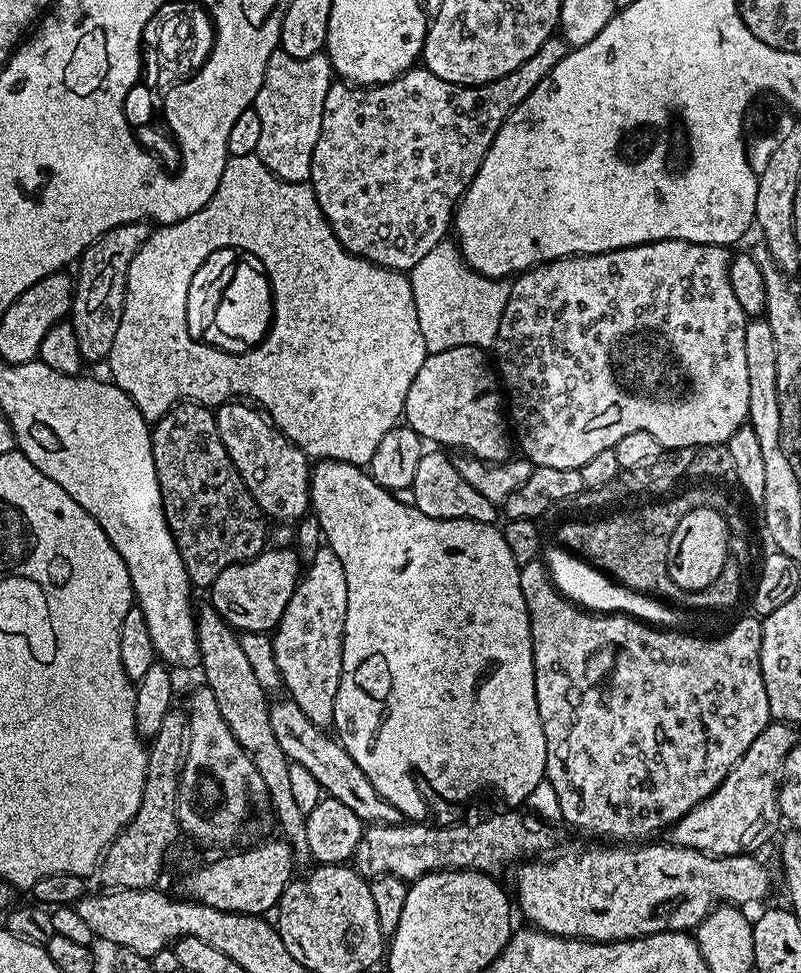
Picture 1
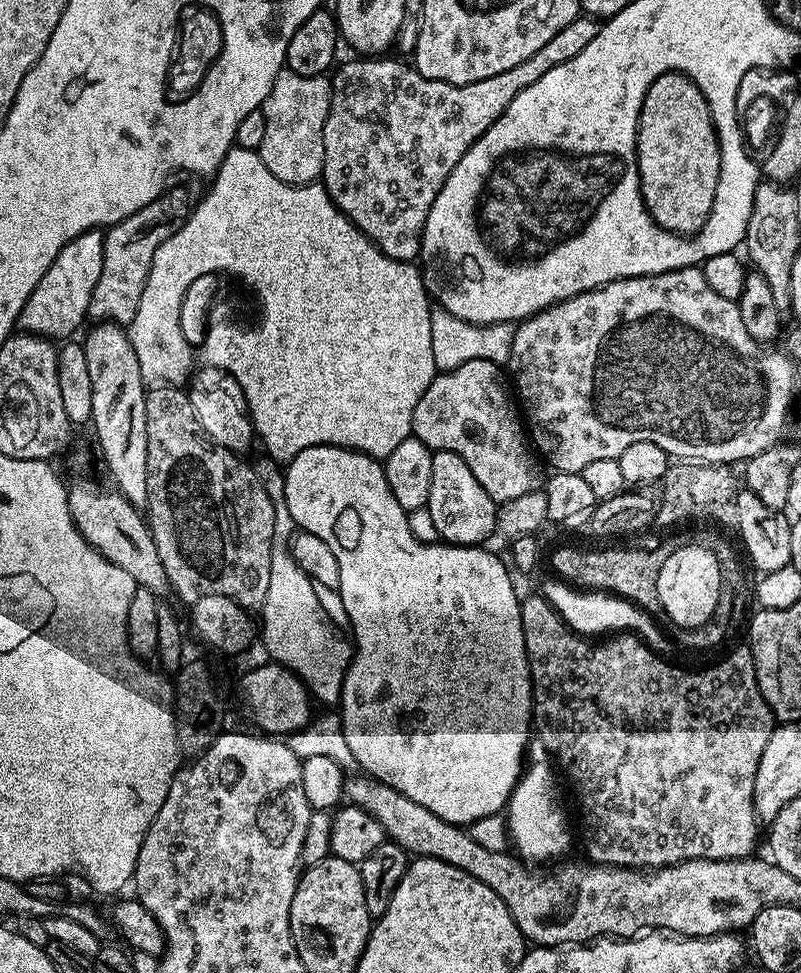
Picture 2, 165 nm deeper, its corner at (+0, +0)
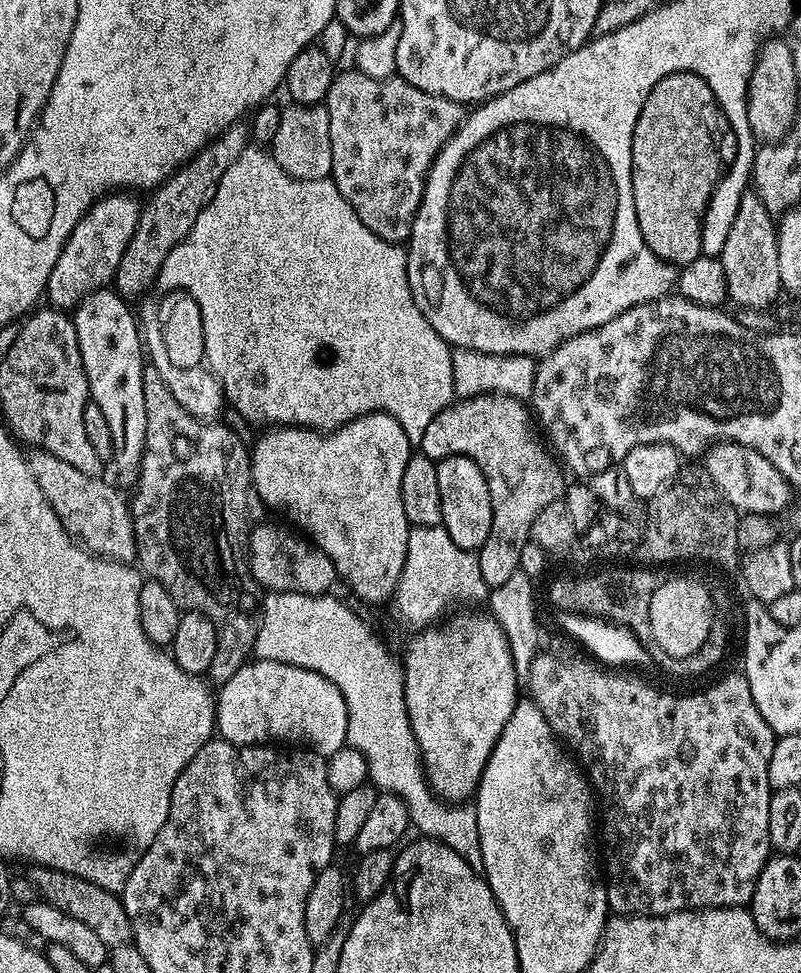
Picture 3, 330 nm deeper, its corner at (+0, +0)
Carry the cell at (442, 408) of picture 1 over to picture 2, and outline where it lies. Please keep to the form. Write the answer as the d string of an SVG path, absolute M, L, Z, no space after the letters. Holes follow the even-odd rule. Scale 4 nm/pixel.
M475 360L439 373L426 386L418 406L414 406L412 431L427 448L458 454L498 506L541 487L542 464L530 443L501 365Z

